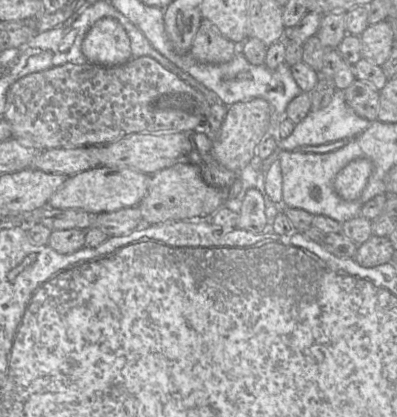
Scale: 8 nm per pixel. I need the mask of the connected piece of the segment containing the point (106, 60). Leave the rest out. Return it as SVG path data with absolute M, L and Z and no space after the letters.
M114 18L98 20L87 32L81 46L88 62L115 67L132 58L130 38L124 27Z

